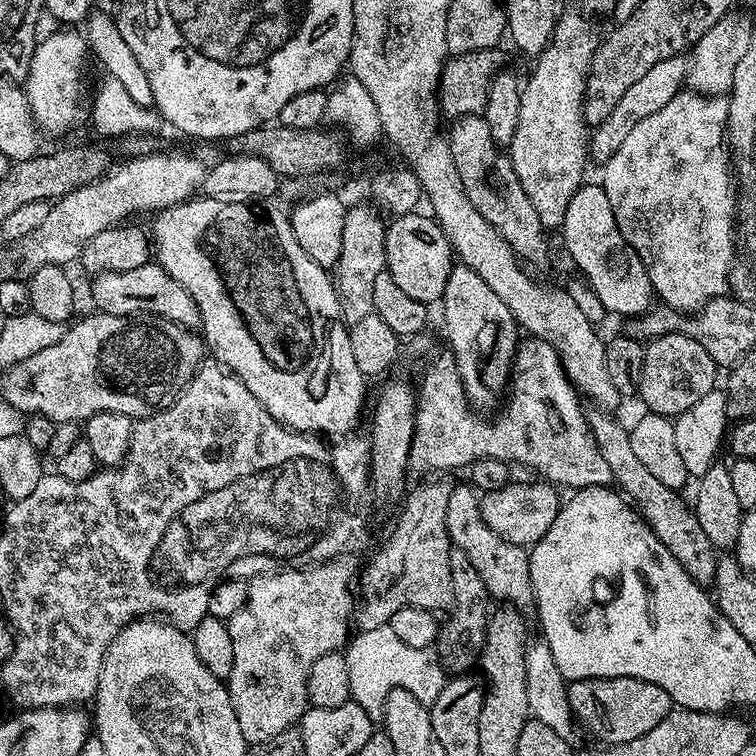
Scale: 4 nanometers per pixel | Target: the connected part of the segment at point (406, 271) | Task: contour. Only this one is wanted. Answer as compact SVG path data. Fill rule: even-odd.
M423 211L408 212L405 216L397 216L386 227L386 271L398 282L398 286L405 294L410 294L418 302L431 305L432 300L439 301L446 290L446 282L452 273L454 253L452 244L446 234L431 215Z

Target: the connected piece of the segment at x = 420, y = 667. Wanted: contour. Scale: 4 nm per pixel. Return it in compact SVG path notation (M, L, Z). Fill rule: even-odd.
M391 626L353 635L346 648L352 700L360 704L366 714L373 718L383 717L384 700L392 688L404 688L418 702L430 706L436 701L438 694L442 694L446 673L439 659L432 654L427 656L428 654L423 648L406 646L406 642L402 642L402 638L394 634Z

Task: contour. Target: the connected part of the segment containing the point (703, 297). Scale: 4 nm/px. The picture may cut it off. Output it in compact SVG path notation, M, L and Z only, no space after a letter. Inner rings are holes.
M681 90L674 98L670 98L670 102L666 102L666 106L662 106L662 110L658 110L658 114L650 114L650 118L642 118L642 122L638 122L638 126L630 130L630 135L624 139L622 146L618 146L618 150L614 150L612 157L602 165L604 172L602 183L606 190L606 198L610 198L610 210L614 210L614 218L618 222L618 230L622 238L626 238L626 242L638 254L652 283L653 293L659 299L661 296L664 299L661 301L667 307L676 308L685 314L695 313L715 296L725 295L726 281L729 279L730 269L734 263L734 196L733 193L732 196L728 193L730 152L726 147L727 127L728 102L724 96L706 96L691 90Z

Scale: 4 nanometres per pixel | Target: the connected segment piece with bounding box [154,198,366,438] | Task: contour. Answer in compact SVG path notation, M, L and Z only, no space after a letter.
M193 198L184 201L183 204L175 204L173 208L161 211L159 215L155 217L156 222L154 224L156 228L156 240L154 236L154 260L155 263L161 264L163 268L174 279L178 282L182 282L184 289L191 294L194 298L194 302L198 306L200 311L200 324L204 332L202 331L202 339L206 345L207 351L209 353L216 352L215 359L219 363L223 364L224 367L230 369L239 380L246 386L246 390L250 390L250 394L254 394L254 398L258 398L258 402L263 406L263 408L271 414L275 420L280 421L281 424L285 424L287 428L292 428L296 432L302 432L305 434L319 434L324 438L344 438L353 431L352 427L360 420L360 411L364 408L364 384L366 384L366 377L362 374L362 370L358 370L358 362L354 362L354 350L350 350L350 338L348 337L349 325L344 323L344 315L340 309L340 299L336 293L336 285L334 283L333 277L322 266L318 266L318 262L314 262L310 258L310 254L306 254L306 250L302 250L302 246L298 246L298 238L294 238L294 230L292 229L291 219L283 212L280 208L264 208L268 206L256 206L253 207L251 203L239 204L238 202L226 202L225 200L210 200L207 198Z

